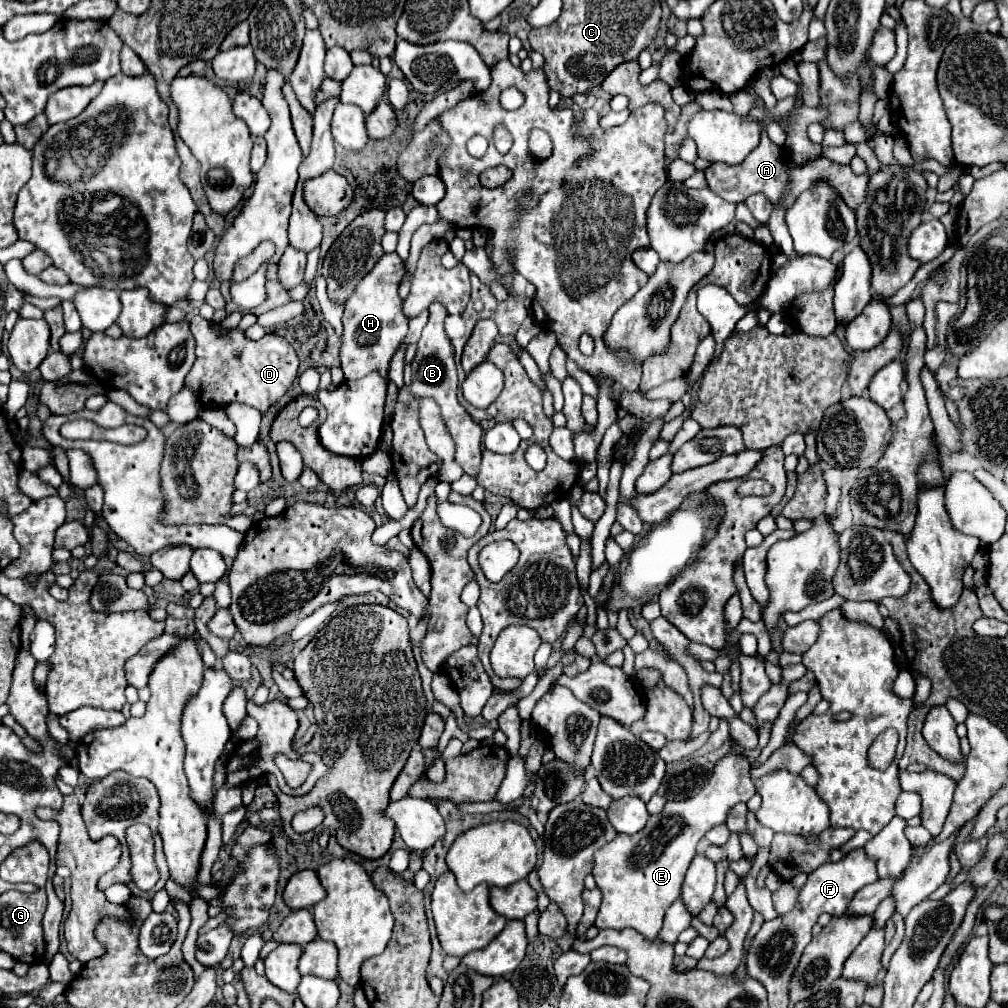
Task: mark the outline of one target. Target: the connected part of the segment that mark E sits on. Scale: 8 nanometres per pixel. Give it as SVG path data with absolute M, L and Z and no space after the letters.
M732 740L732 748L722 756L708 784L690 800L666 802L664 810L650 816L644 830L628 836L618 834L612 842L594 852L594 878L602 892L602 906L596 918L598 930L634 928L646 940L656 940L668 906L678 898L686 868L690 866L698 840L716 824L726 820L728 810L738 802L748 802L756 794L750 778L750 762Z

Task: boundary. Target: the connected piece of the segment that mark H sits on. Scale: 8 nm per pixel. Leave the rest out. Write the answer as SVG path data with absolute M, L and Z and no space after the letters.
M396 252L385 253L348 298L342 316L344 334L340 340L340 362L346 380L360 380L370 372L382 372L382 378L388 382L388 362L408 332L408 320L402 314L402 298L398 296L402 276L404 262Z

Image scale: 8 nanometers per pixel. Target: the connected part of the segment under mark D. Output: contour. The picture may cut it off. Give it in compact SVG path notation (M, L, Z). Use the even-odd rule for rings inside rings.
M199 315L189 321L189 326L196 338L196 364L188 372L184 386L198 394L202 406L224 408L230 402L240 402L266 414L292 386L298 372L298 356L286 338L267 333L267 338L250 340L240 328L224 330Z

